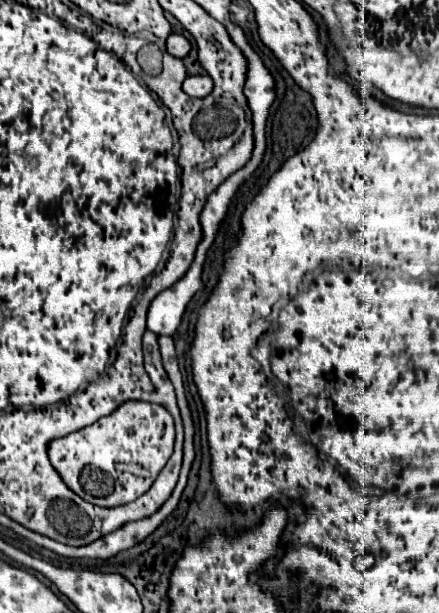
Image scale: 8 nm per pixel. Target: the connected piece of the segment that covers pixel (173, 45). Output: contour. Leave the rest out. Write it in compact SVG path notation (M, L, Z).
M170 34L168 42L166 42L166 48L168 48L168 52L172 56L184 58L184 56L188 56L188 52L190 52L192 46L190 46L190 42L182 34Z

